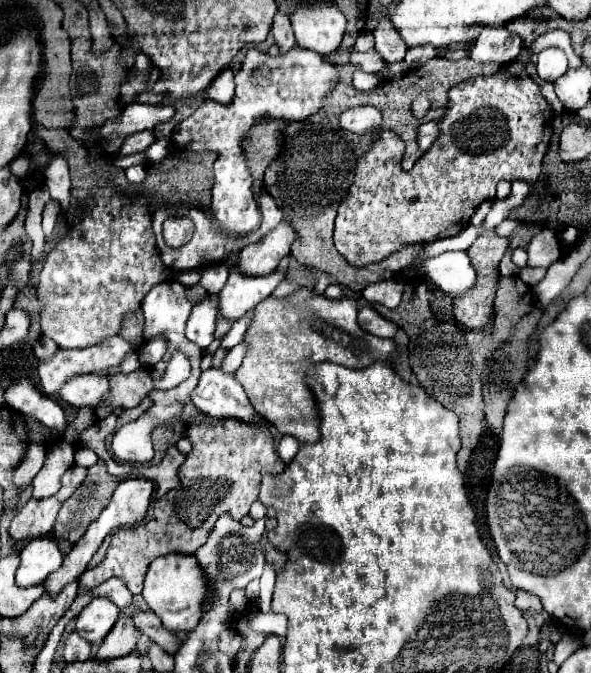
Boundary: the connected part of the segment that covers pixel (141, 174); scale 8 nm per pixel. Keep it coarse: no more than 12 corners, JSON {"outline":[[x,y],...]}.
{"outline":[[131,165],[125,175],[131,185],[145,181],[145,167]]}

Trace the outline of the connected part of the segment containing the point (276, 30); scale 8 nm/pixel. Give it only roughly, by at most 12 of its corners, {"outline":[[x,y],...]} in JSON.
{"outline":[[287,15],[273,17],[273,37],[281,53],[295,47]]}

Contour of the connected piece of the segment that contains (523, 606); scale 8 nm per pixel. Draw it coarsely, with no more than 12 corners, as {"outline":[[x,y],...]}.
{"outline":[[521,590],[515,605],[523,611],[544,610],[538,597]]}

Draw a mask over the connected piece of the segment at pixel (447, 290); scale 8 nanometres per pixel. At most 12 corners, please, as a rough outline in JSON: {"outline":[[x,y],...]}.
{"outline":[[445,251],[421,275],[451,299],[477,277],[465,251]]}

